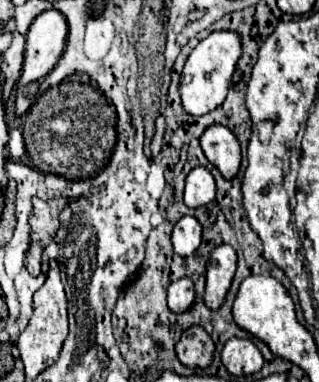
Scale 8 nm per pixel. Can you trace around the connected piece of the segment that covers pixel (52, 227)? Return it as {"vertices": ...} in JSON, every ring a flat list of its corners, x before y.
{"vertices":[[32,198,32,206,34,212,30,214,30,246,26,252,26,270,32,276,40,274,40,256,42,250,46,248,48,240,52,240,52,232,56,232,56,228,60,226,60,220,56,220,60,208,64,208,64,204,68,204,66,198,52,198,52,200,40,200,40,198]]}

